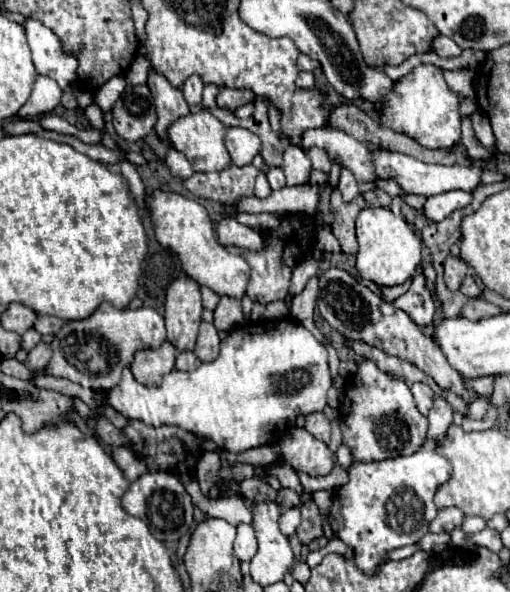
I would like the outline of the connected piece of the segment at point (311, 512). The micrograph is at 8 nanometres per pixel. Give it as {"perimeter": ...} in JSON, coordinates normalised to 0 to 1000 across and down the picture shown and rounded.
{"perimeter":[[[855,671],[839,698],[839,738],[824,762],[725,782],[694,779],[682,792],[686,809],[678,819],[655,829],[643,867],[627,867],[612,843],[600,846],[588,856],[592,880],[580,894],[588,917],[604,921],[608,914],[627,910],[635,904],[631,887],[643,883],[651,900],[690,927],[690,941],[682,948],[718,971],[737,971],[769,927],[820,917],[839,900],[839,887],[859,867],[851,853],[851,833],[871,813],[878,813],[886,796],[882,779],[855,765],[855,748],[871,738],[878,718],[886,715],[886,701],[886,684],[875,674]]]}

